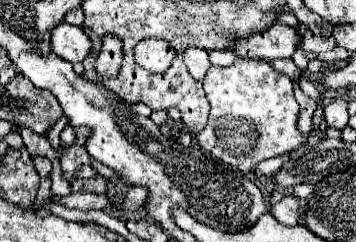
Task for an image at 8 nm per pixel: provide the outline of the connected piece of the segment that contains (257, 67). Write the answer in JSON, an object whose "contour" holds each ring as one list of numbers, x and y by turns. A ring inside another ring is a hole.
{"contour":[[238,60,228,68,216,68,212,66,204,78,204,92,210,100,210,120,206,128,196,136,198,144,208,150,218,160,230,164,232,168,238,168,244,174,254,174,256,166,262,160,286,154,296,150,300,144,306,142,306,136,302,136,296,128,298,118,298,104,292,94,292,80,280,72,276,72,268,62,258,60]]}

